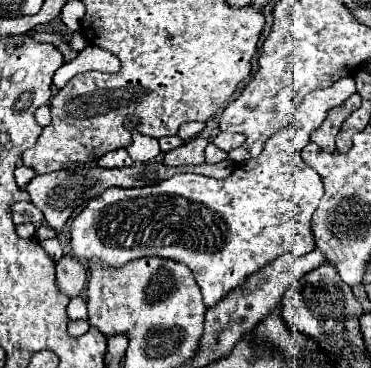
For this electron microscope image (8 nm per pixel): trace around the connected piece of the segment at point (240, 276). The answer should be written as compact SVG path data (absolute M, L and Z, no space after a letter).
M346 76L332 84L330 88L312 90L300 104L292 126L274 134L260 156L244 160L232 168L232 174L224 180L206 178L200 174L174 174L166 182L146 186L146 188L110 188L98 198L94 198L74 220L72 220L72 254L80 262L100 260L108 266L120 268L130 260L144 256L160 256L174 262L186 264L200 290L206 308L214 308L232 290L242 286L252 274L264 268L278 256L292 252L296 256L314 250L314 236L310 230L310 220L318 202L324 194L322 180L316 170L310 170L302 162L302 148L310 142L310 134L320 128L326 114L342 106L354 94L354 78Z

